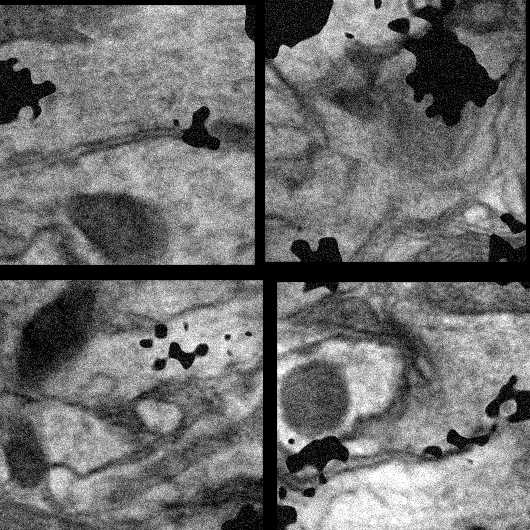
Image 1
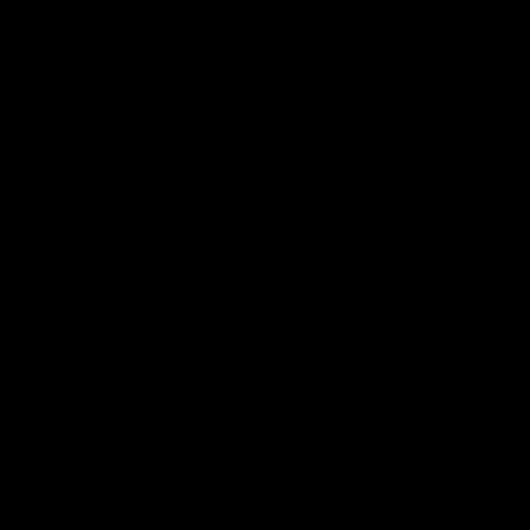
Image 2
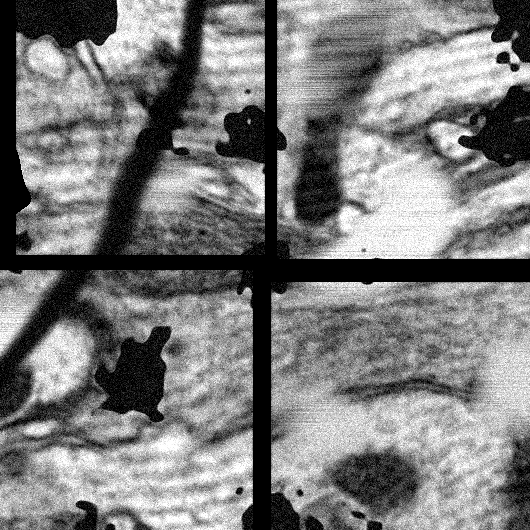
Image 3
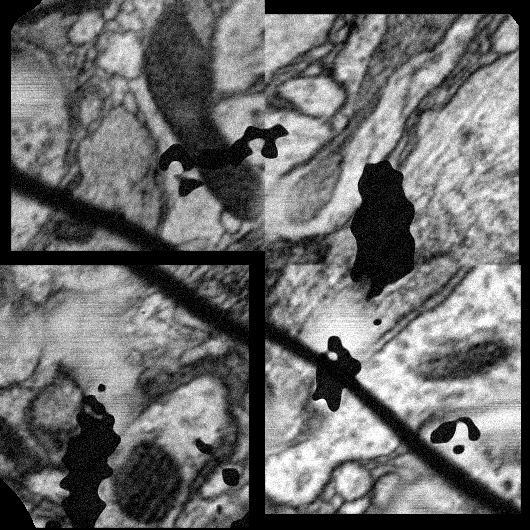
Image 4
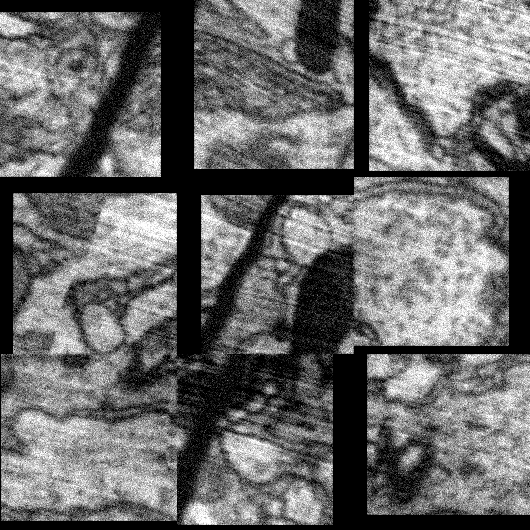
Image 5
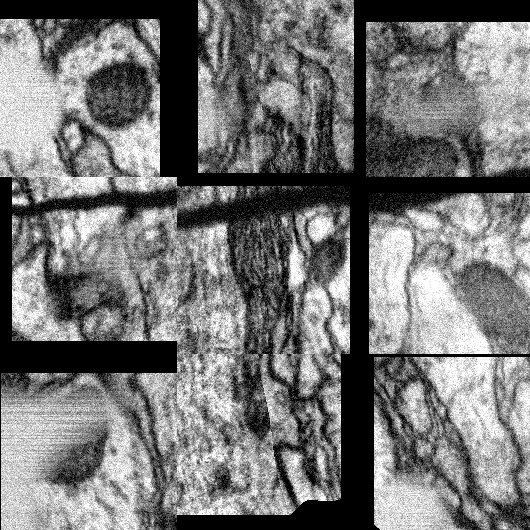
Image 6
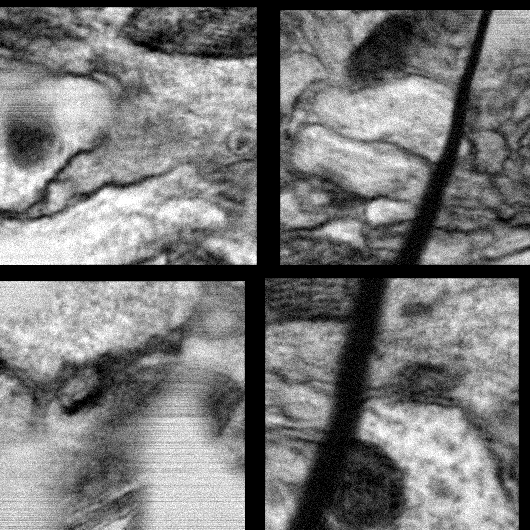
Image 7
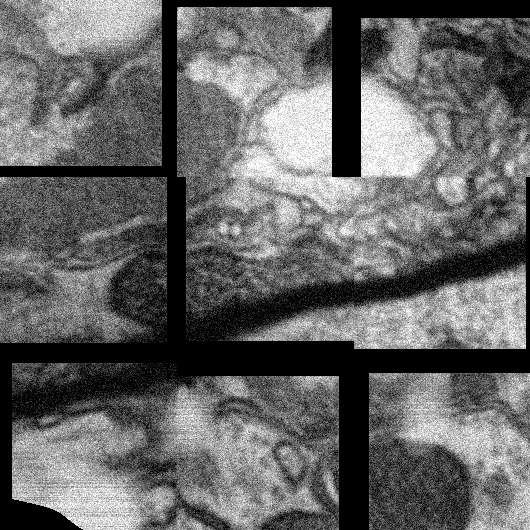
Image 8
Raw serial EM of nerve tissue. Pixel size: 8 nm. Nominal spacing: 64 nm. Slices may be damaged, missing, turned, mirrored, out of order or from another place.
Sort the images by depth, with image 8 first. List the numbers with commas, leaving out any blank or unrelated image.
8, 7, 6, 1, 3, 4, 5

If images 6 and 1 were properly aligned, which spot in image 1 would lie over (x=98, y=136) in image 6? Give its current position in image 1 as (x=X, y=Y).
(x=352, y=423)

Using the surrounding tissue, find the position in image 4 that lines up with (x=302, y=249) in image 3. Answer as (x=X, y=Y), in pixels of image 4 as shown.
(x=278, y=261)

